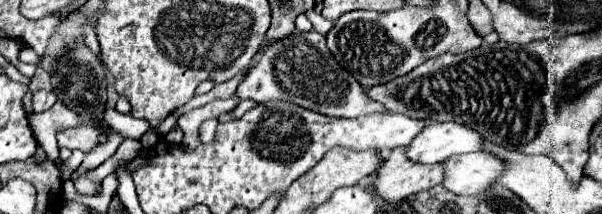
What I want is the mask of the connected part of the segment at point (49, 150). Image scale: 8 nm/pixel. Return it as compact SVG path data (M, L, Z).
M57 101L49 111L37 115L29 115L29 123L31 129L35 133L37 143L41 143L41 147L47 153L47 159L51 159L53 163L57 163L59 159L59 147L57 147L57 133L65 127L73 127L79 125L81 119L77 115L73 115L69 111L69 107L65 107L61 101Z

